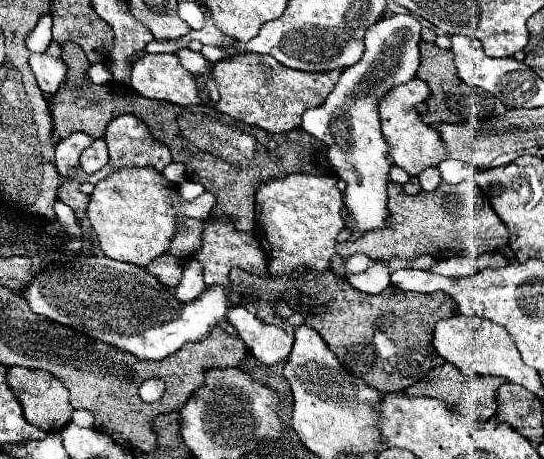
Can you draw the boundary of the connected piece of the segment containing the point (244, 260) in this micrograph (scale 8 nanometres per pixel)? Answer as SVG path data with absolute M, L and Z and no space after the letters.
M228 216L222 218L210 218L204 222L204 232L202 232L202 248L196 250L192 254L200 264L202 264L202 272L204 272L204 282L208 288L212 286L230 286L228 274L232 268L242 268L250 274L256 274L260 278L268 276L268 268L266 268L266 254L260 248L260 242L256 240L254 234L246 234L246 232L238 232L234 228L234 222Z

